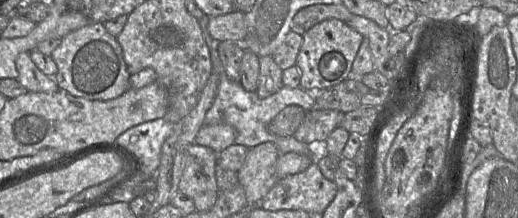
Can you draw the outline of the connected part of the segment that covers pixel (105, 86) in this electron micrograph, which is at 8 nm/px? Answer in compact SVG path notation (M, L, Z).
M91 22L68 33L61 39L51 57L57 65L55 82L59 89L73 96L106 101L121 96L129 89L130 73L122 48L117 38L110 35L101 22Z

